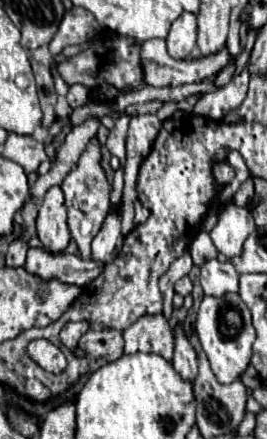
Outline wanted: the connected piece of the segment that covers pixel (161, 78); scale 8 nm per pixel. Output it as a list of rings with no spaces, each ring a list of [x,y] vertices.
[[[148,39],[140,45],[140,67],[144,71],[144,83],[152,85],[152,87],[176,87],[176,85],[184,85],[184,83],[204,81],[204,79],[216,75],[222,67],[226,67],[228,61],[230,61],[230,53],[228,53],[226,45],[212,55],[198,57],[192,61],[178,61],[178,59],[170,57],[170,53],[166,51],[164,39]]]

